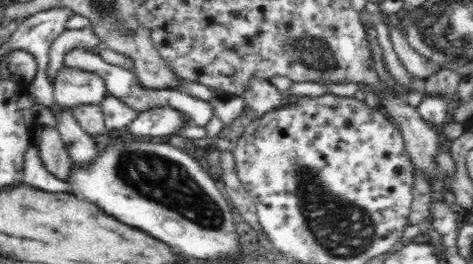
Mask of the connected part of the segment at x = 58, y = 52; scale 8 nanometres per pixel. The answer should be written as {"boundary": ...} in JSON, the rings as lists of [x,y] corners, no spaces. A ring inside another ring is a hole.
{"boundary":[[[90,23],[87,27],[70,30],[66,29],[54,42],[49,51],[49,60],[46,73],[48,79],[55,79],[59,68],[63,66],[66,56],[72,50],[81,49],[90,51],[100,44],[99,38],[95,35],[93,25]]]}

